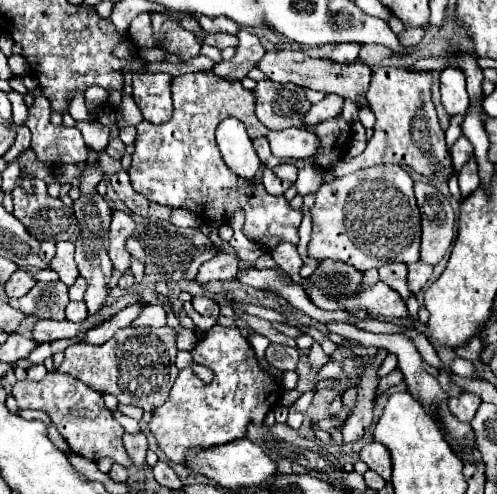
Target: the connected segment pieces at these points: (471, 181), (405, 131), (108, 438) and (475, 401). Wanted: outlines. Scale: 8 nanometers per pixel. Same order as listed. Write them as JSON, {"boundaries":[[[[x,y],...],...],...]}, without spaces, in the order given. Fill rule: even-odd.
{"boundaries":[[[[468,160],[462,170],[458,172],[458,184],[462,190],[462,198],[466,198],[468,194],[472,194],[478,186],[480,186],[480,178],[478,178],[478,164],[476,160]]],[[[392,68],[378,70],[372,74],[370,88],[366,92],[366,100],[370,110],[376,116],[374,136],[368,140],[366,150],[352,158],[346,156],[340,164],[328,168],[332,176],[346,176],[362,168],[370,168],[376,164],[400,164],[410,166],[418,174],[432,178],[436,182],[448,182],[454,174],[452,158],[444,142],[444,132],[440,130],[436,110],[432,104],[432,76],[428,72],[412,72],[408,68]]],[[[48,372],[44,376],[44,380],[40,380],[40,382],[30,382],[30,380],[16,382],[12,394],[18,400],[18,408],[32,408],[32,410],[46,412],[52,418],[52,424],[58,428],[58,432],[70,444],[72,452],[76,452],[92,462],[98,462],[100,458],[108,456],[124,468],[132,466],[132,460],[122,446],[124,428],[112,418],[112,412],[104,406],[102,394],[88,388],[84,382],[80,382],[68,374]]],[[[462,392],[458,396],[452,396],[448,398],[448,408],[452,412],[452,416],[456,416],[458,420],[462,422],[470,422],[480,406],[480,396],[476,394],[470,394],[470,392]]]]}

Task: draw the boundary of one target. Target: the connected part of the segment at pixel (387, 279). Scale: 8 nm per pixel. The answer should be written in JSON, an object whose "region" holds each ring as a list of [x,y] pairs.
{"region":[[[384,264],[380,268],[380,280],[394,288],[404,300],[412,294],[406,286],[406,264]]]}

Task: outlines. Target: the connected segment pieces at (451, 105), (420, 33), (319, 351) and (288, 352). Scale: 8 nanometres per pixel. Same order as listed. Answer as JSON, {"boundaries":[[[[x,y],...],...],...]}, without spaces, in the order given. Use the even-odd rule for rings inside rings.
{"boundaries":[[[[444,68],[440,74],[440,94],[442,94],[442,104],[448,112],[448,116],[454,114],[464,114],[470,106],[468,94],[466,94],[466,80],[464,72],[460,68]]],[[[406,28],[404,34],[400,34],[400,44],[406,46],[406,48],[418,46],[422,38],[424,38],[424,30],[422,28]]],[[[315,341],[308,352],[308,364],[318,372],[329,360],[330,357],[324,353],[322,346]]],[[[270,344],[266,348],[266,360],[270,366],[286,372],[286,370],[296,370],[298,364],[298,350],[292,346],[284,346],[284,344]]]]}

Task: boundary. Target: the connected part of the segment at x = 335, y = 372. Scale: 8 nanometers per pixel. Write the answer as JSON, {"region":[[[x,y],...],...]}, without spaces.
{"region":[[[330,360],[330,362],[320,370],[320,374],[318,374],[318,378],[334,378],[334,380],[338,380],[338,378],[342,378],[342,376],[344,376],[342,364],[336,362],[336,360]]]}

